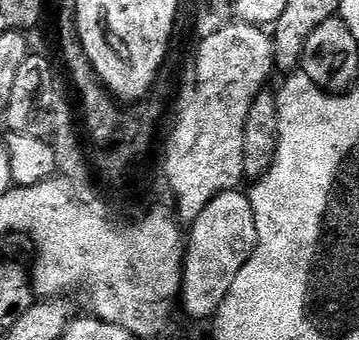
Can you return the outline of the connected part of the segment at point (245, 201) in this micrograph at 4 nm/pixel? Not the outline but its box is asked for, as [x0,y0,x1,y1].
[180,190,257,319]

